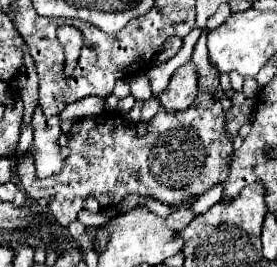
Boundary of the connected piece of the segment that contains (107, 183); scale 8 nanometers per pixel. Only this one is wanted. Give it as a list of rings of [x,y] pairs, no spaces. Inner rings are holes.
[[[203,31],[193,49],[193,57],[191,57],[193,65],[197,65],[199,85],[203,85],[203,87],[189,109],[185,109],[185,111],[159,109],[159,113],[147,123],[145,135],[137,135],[137,127],[129,121],[123,121],[119,113],[105,111],[95,117],[75,119],[75,123],[71,125],[71,129],[67,133],[69,157],[65,159],[65,167],[61,169],[61,173],[47,177],[47,179],[39,179],[35,173],[35,165],[33,165],[33,153],[23,153],[17,157],[17,175],[23,183],[25,193],[29,197],[43,197],[49,205],[53,219],[61,227],[67,227],[69,223],[73,223],[77,219],[77,213],[85,207],[85,201],[89,197],[97,199],[103,209],[117,207],[123,201],[123,197],[133,195],[133,193],[143,195],[143,197],[153,197],[165,205],[177,207],[177,205],[185,203],[187,197],[199,197],[213,185],[225,181],[229,171],[225,171],[223,167],[231,155],[233,145],[225,137],[225,113],[223,113],[219,101],[213,99],[213,93],[219,85],[219,71],[209,63],[205,41],[207,41],[207,33]]]

